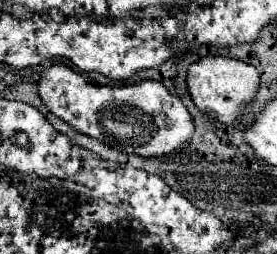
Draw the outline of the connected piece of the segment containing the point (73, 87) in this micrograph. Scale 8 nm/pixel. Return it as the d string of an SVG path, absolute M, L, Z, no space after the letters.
M53 63L39 79L39 95L53 115L73 125L79 133L99 139L127 155L161 157L183 147L193 135L193 119L189 111L181 99L173 97L159 81L145 79L127 87L103 87L89 83L81 73L63 63Z

